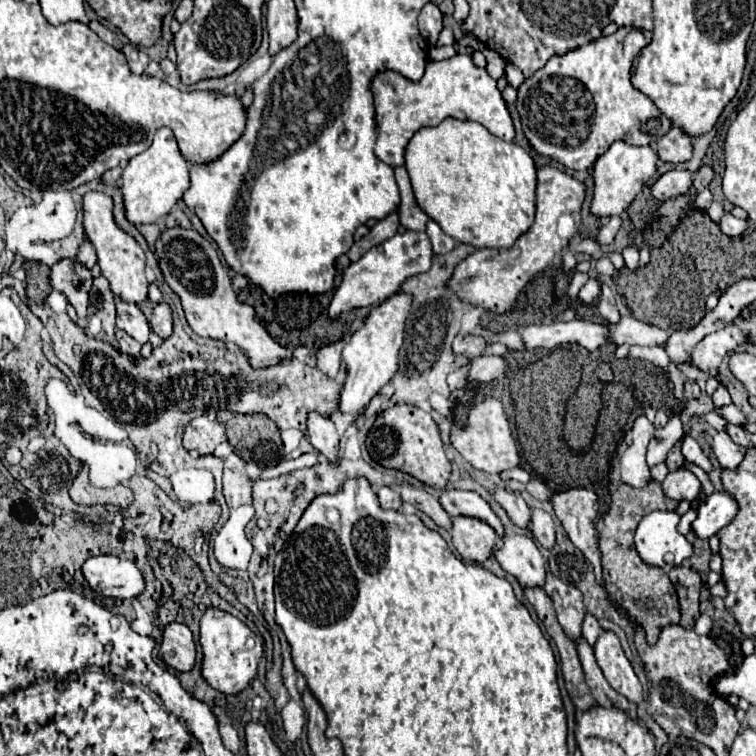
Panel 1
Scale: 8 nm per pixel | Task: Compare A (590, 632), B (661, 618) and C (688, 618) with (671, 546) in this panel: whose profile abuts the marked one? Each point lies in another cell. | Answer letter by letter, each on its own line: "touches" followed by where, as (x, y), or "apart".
A: apart
B: touches (636, 528)
C: touches (676, 565)

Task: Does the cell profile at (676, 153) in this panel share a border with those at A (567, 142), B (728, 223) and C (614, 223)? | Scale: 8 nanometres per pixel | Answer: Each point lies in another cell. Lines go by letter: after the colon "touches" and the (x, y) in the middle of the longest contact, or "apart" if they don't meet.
A: touches (663, 135)
B: apart
C: apart

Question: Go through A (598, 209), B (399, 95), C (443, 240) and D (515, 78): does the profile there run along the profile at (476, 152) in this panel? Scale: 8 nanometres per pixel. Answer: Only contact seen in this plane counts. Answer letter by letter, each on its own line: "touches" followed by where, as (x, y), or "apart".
A: apart
B: touches (458, 119)
C: touches (444, 231)
D: apart

